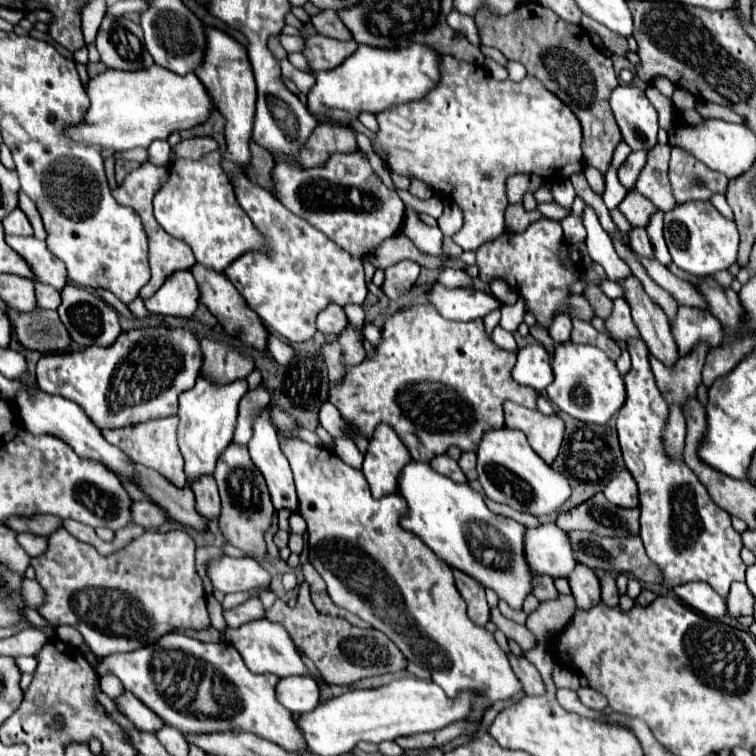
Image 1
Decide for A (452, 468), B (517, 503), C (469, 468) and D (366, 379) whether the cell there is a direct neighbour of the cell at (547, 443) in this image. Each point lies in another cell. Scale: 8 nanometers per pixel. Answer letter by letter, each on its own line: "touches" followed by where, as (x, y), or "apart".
A: apart
B: touches (529, 443)
C: apart
D: touches (517, 404)

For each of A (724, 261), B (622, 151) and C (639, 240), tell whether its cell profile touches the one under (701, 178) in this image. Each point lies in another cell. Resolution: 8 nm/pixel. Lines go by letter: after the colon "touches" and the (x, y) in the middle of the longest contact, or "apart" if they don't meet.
A: touches (693, 201)
B: apart
C: apart

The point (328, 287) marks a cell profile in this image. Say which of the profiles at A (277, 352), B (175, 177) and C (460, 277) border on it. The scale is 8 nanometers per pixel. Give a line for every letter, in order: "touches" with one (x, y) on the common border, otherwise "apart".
A: touches (282, 338)
B: touches (245, 214)
C: apart

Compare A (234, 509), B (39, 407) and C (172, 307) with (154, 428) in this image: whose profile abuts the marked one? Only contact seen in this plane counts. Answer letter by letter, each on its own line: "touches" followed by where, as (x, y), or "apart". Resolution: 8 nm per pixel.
A: apart
B: touches (114, 445)
C: apart

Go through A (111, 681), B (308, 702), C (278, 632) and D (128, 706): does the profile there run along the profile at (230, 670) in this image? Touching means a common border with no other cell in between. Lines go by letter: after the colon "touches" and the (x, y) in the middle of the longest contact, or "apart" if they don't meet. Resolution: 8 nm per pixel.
A: touches (116, 676)
B: touches (280, 702)
C: touches (246, 664)
D: touches (147, 706)

